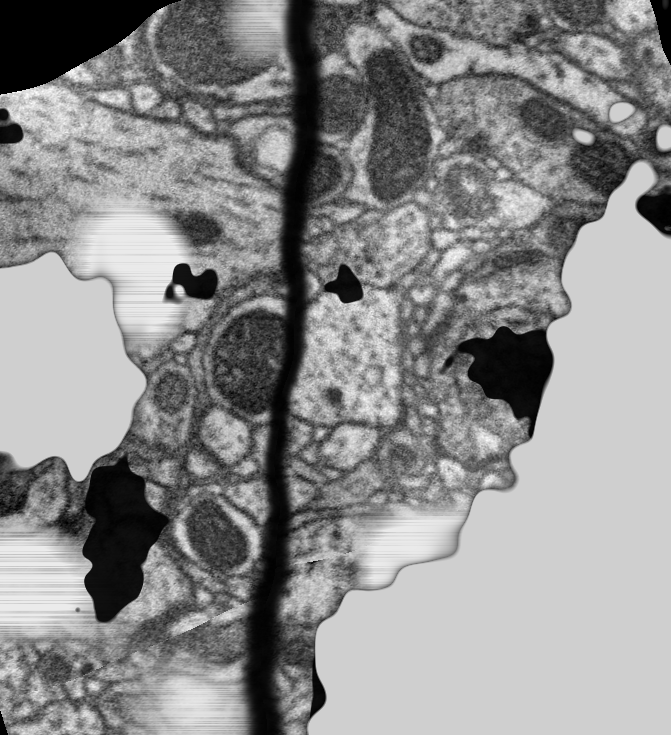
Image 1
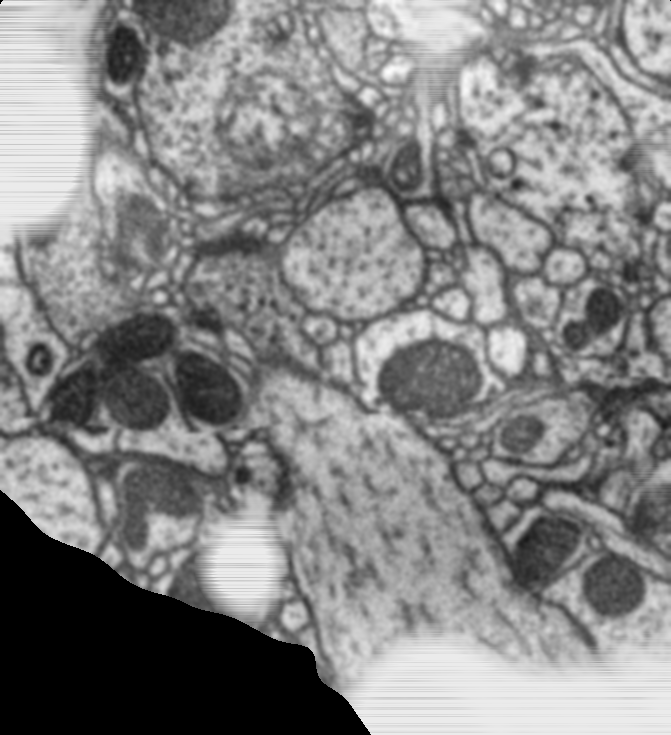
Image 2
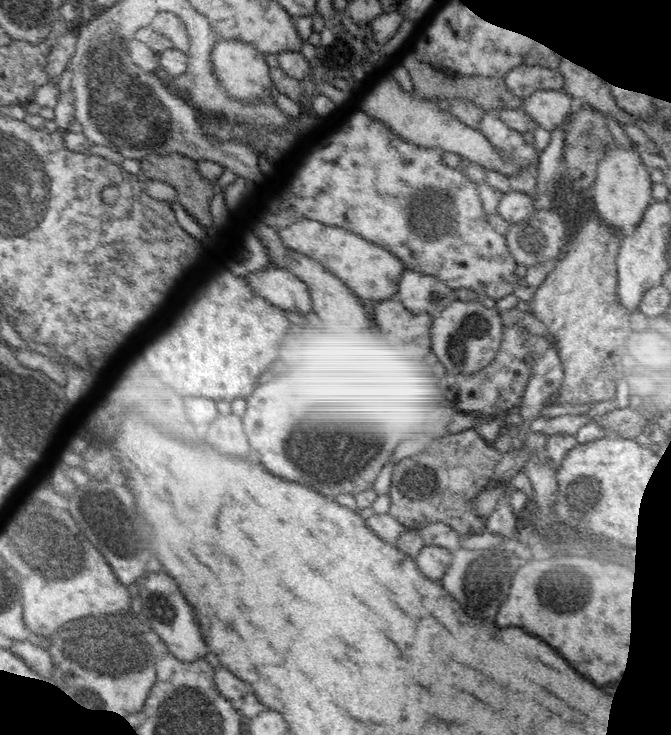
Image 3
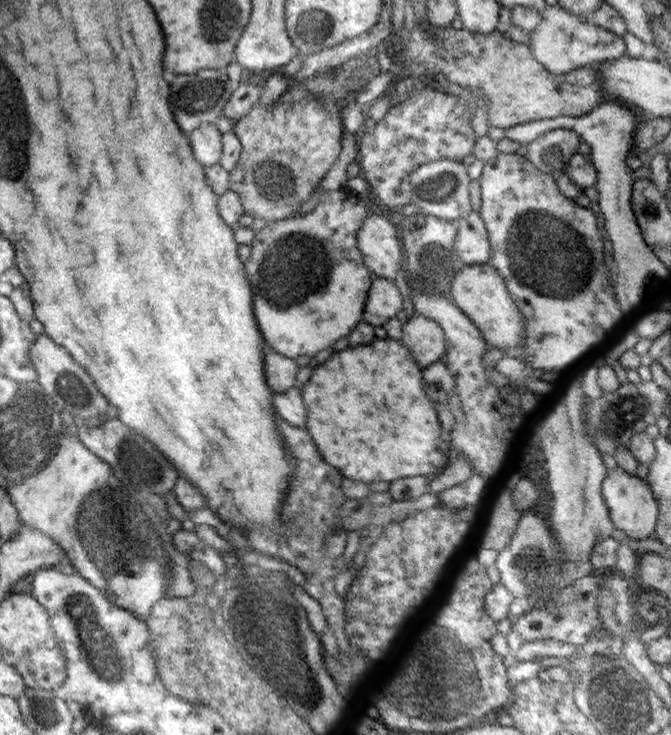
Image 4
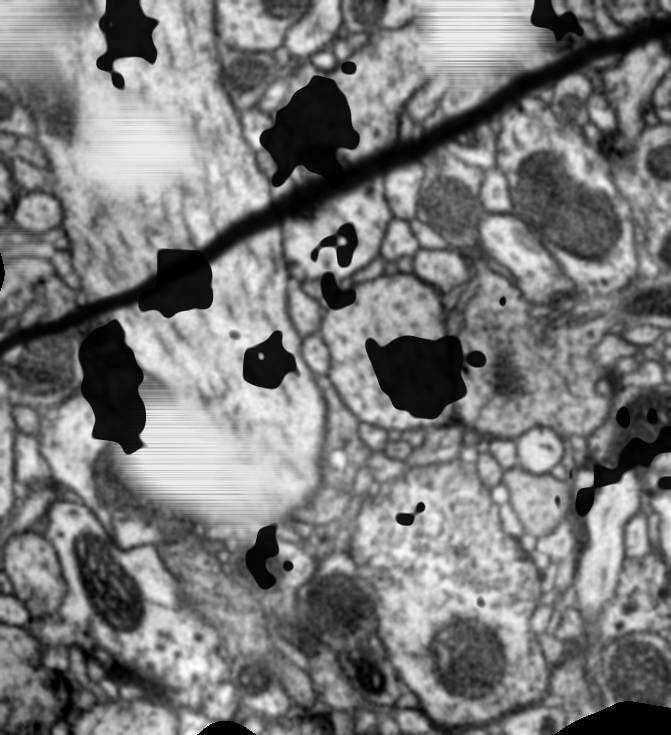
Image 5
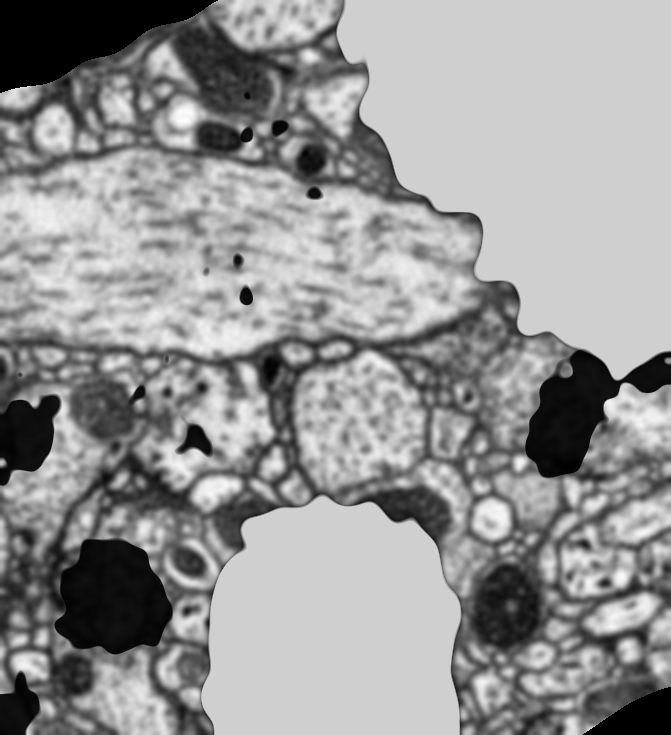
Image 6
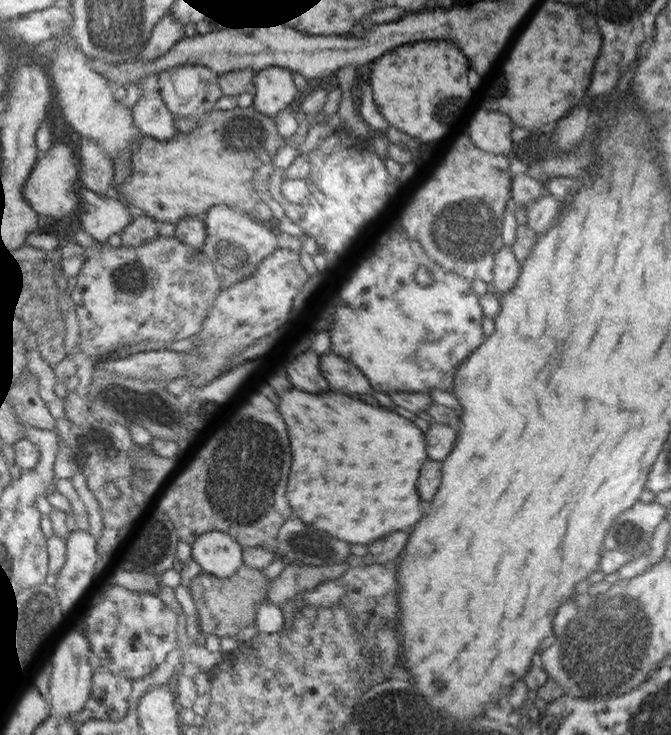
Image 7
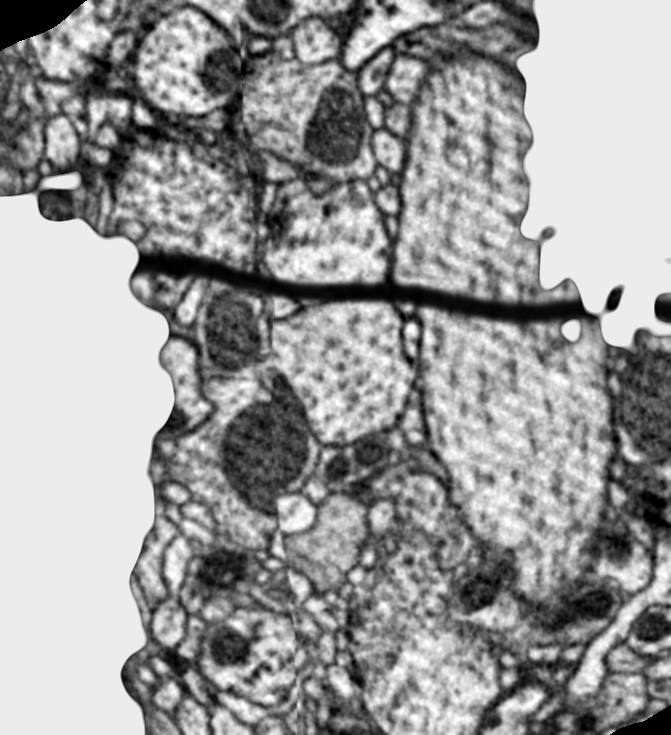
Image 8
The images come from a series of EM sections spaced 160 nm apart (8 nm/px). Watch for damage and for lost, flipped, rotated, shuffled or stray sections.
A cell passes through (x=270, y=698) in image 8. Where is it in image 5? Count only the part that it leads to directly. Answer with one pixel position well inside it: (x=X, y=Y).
(x=634, y=534)

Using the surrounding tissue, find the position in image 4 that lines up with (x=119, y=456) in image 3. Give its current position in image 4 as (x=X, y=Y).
(x=219, y=467)

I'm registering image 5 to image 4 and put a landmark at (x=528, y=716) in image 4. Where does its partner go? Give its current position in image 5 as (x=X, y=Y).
(x=560, y=699)

